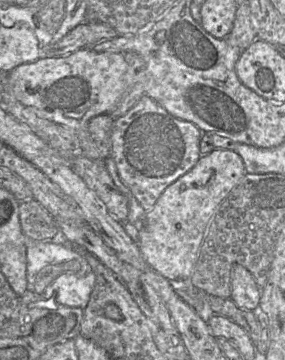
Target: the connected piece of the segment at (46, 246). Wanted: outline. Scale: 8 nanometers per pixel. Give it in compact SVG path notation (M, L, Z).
M61 236L58 239L36 241L27 239L26 261L29 274L27 283L34 280L34 291L44 299L53 299L60 305L85 309L93 288L95 274L85 253L78 247L67 243Z

